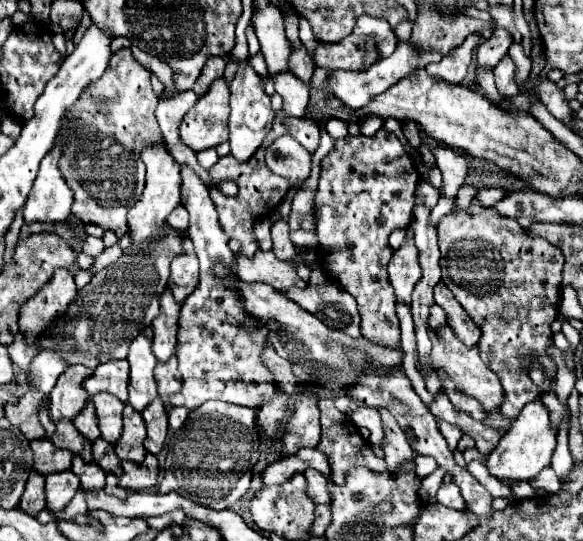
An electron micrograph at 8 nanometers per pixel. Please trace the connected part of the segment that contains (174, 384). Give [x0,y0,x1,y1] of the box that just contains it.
[156,356,182,412]

